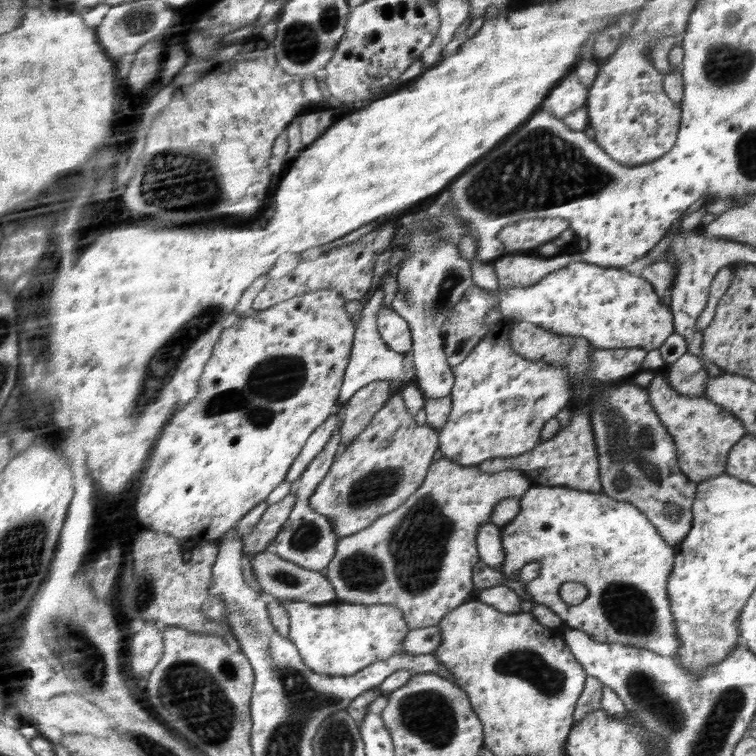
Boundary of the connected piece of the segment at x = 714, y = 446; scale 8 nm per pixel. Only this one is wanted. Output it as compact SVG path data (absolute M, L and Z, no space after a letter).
M664 370L655 371L654 375L647 386L649 397L662 424L676 441L681 472L696 484L728 474L729 452L746 435L744 421L706 398L682 395L672 388Z

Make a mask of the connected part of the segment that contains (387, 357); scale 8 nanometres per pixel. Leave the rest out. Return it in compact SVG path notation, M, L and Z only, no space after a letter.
M378 288L362 311L360 321L358 321L356 342L353 344L352 360L349 363L348 371L345 373L344 386L341 388L340 399L337 401L338 404L333 408L333 415L342 414L345 411L345 403L354 394L357 394L360 388L364 388L370 382L376 380L404 382L404 359L406 355L397 354L392 350L388 350L382 341L382 337L377 332L378 309L382 305L383 298L384 292Z

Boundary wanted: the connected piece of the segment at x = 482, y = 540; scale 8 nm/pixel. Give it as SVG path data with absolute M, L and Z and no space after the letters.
M486 522L480 526L476 534L476 549L480 560L493 568L500 570L506 560L506 551L502 547L502 537L500 536L499 527L492 522Z

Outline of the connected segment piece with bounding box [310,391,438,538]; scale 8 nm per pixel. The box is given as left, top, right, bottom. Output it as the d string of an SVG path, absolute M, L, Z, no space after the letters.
M400 391L394 392L374 414L370 423L352 439L352 443L340 445L330 471L310 496L310 508L332 521L338 538L356 534L368 528L376 518L404 504L408 497L416 492L428 475L436 448L438 448L438 429L426 424L418 426L414 416L408 414L408 408L404 406Z

